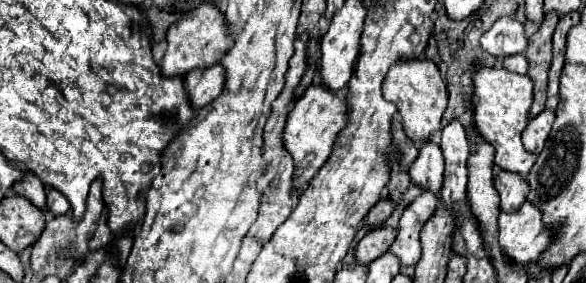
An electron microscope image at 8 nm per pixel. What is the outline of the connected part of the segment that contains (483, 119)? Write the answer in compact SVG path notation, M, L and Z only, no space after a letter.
M481 63L473 65L473 127L475 131L495 147L495 165L527 175L537 159L535 153L527 153L521 143L521 133L527 127L527 113L533 103L533 81L527 75L509 73L507 69L485 67Z

